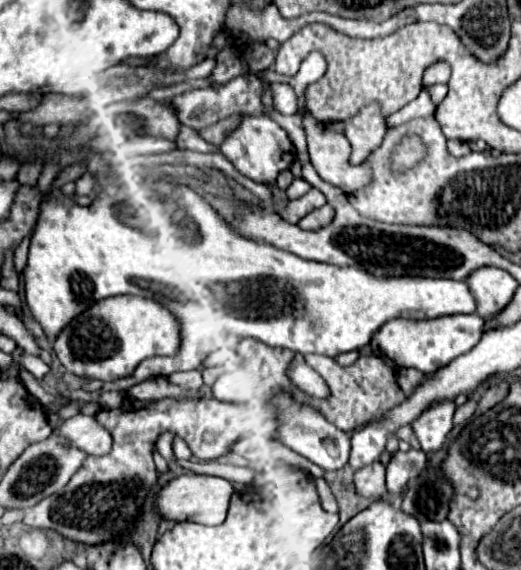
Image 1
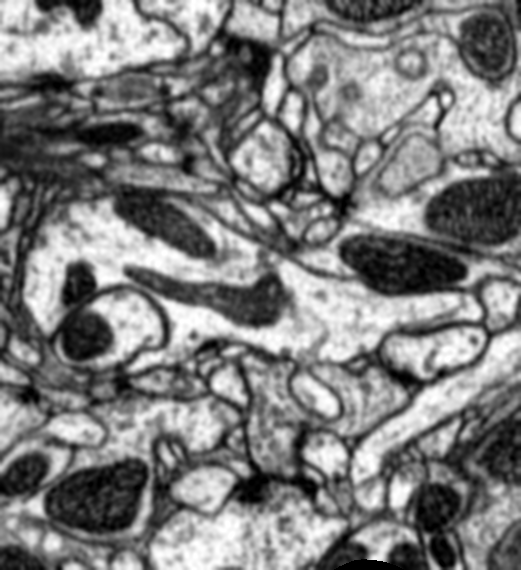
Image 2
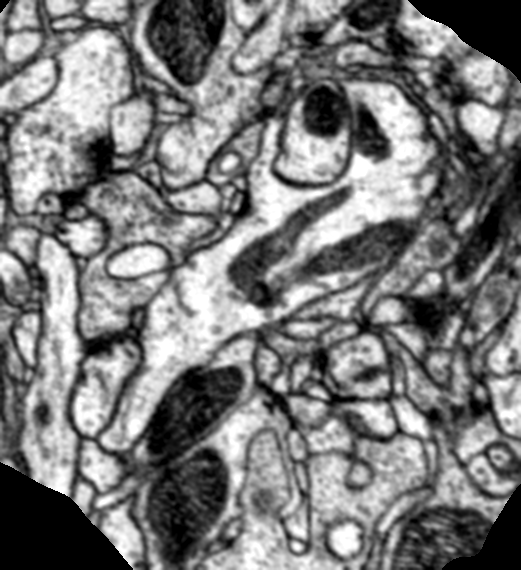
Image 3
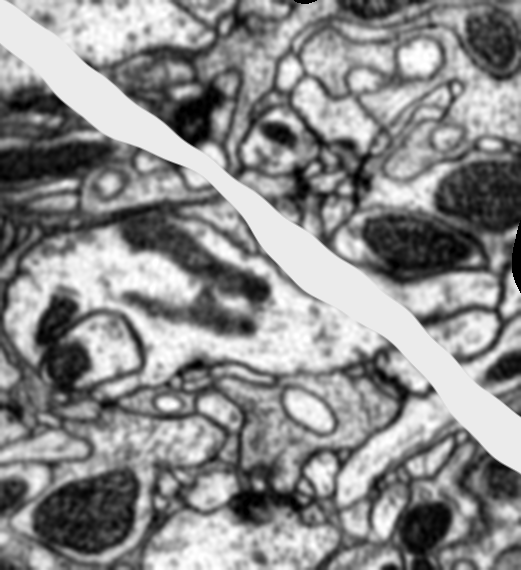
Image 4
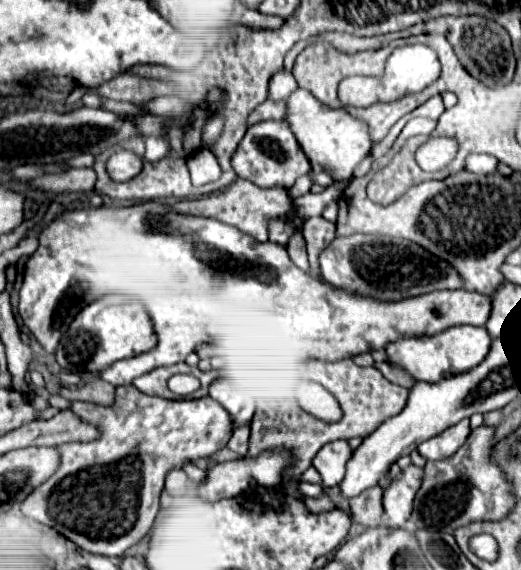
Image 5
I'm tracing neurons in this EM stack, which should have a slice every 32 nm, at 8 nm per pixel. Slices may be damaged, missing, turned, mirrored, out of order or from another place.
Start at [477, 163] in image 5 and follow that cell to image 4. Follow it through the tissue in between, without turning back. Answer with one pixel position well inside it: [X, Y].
[490, 145]

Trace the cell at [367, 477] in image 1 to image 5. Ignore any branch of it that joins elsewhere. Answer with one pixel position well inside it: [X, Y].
[367, 509]

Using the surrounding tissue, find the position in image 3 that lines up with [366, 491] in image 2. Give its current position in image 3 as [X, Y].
[33, 245]

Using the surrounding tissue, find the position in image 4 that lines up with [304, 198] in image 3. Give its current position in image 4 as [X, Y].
[149, 324]

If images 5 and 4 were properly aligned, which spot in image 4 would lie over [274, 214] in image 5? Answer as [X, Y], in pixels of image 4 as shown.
[286, 198]

